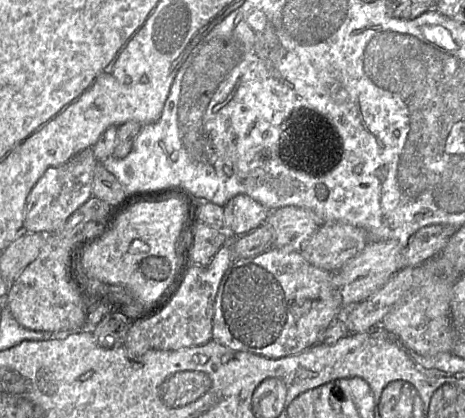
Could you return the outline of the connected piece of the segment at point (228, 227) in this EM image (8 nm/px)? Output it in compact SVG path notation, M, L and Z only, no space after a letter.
M236 195L224 206L224 230L232 237L239 237L265 223L270 212L247 195Z

